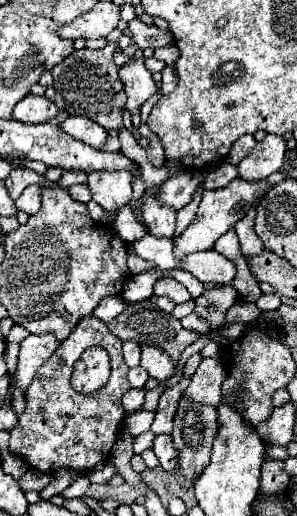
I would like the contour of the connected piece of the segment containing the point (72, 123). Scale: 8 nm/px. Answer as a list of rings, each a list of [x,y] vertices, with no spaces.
[[[67,117],[63,123],[59,123],[59,127],[65,133],[69,133],[71,137],[75,137],[95,149],[101,149],[109,139],[107,131],[101,125],[93,123],[91,119],[85,119],[85,117]]]

